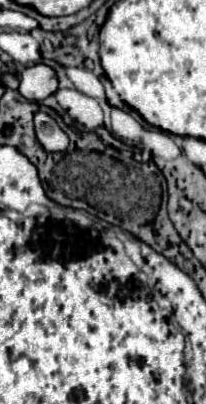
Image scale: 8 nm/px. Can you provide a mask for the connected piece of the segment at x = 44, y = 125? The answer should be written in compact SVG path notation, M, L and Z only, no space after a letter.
M45 113L35 115L35 131L37 131L37 141L45 151L57 153L65 151L69 145L67 135L59 129L59 125Z

